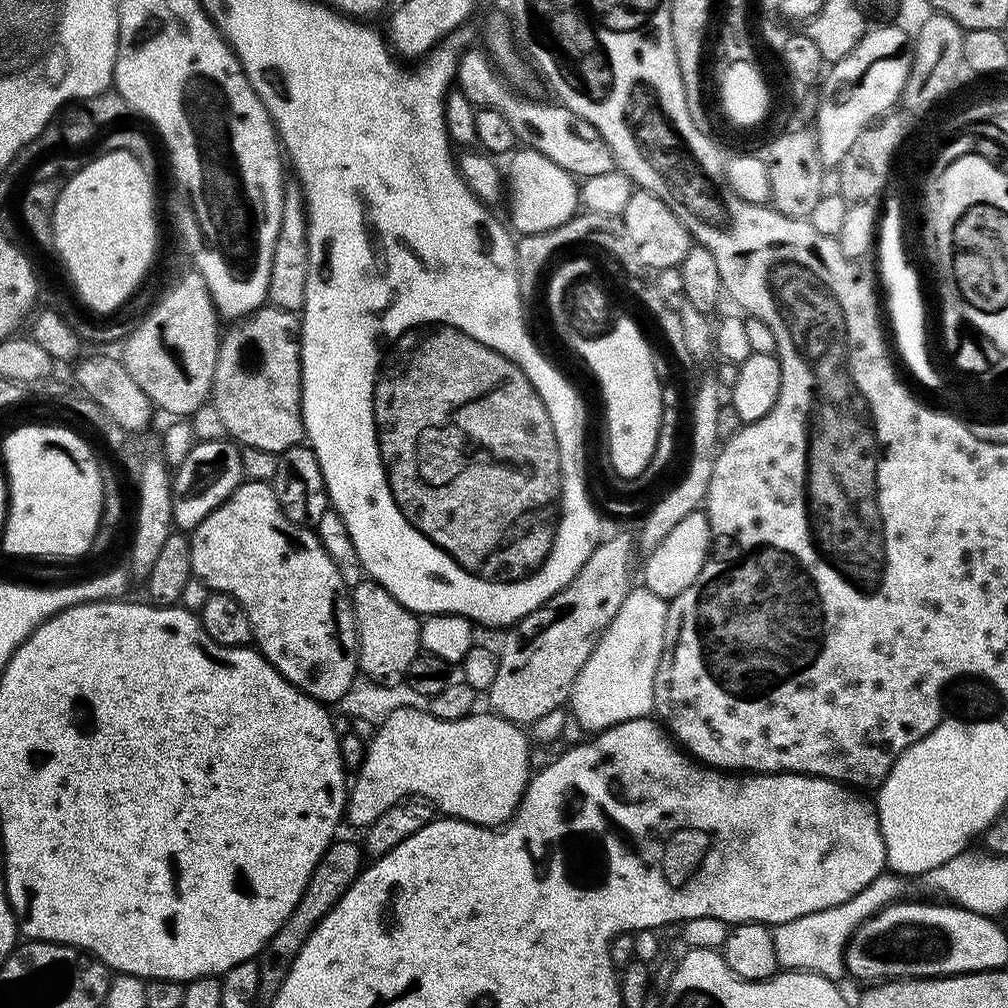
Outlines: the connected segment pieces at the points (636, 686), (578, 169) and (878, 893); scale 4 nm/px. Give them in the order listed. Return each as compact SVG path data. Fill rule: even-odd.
M633 587L628 593L626 602L622 602L618 614L614 614L610 626L596 641L586 666L582 666L574 682L570 697L571 715L583 726L585 733L602 732L615 724L647 717L653 711L654 678L664 653L664 632L668 629L668 606L669 601L663 600L649 588Z
M468 50L461 55L460 65L456 71L459 91L476 108L493 108L510 122L510 130L514 130L517 141L525 148L532 148L544 154L550 161L556 162L562 170L572 177L587 178L594 174L606 174L616 168L616 159L612 156L610 146L598 134L598 130L586 118L569 108L564 102L543 104L540 100L523 100L515 87L494 67L487 51L472 52Z
M883 872L871 880L846 902L814 914L802 915L790 922L775 925L773 938L775 953L783 969L818 973L833 982L845 977L844 950L856 928L874 913L890 904L897 903L908 890L909 881L893 872Z

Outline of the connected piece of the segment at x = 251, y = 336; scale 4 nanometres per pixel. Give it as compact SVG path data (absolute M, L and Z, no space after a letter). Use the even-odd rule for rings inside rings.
M261 306L255 312L251 312L249 316L243 317L231 325L232 328L223 333L220 338L220 349L218 350L218 362L214 370L214 382L212 383L212 395L210 403L213 413L222 422L225 433L235 443L244 448L257 448L258 450L266 450L267 452L275 452L277 454L287 450L290 446L301 443L305 439L304 434L304 415L302 414L302 374L300 373L300 330L302 320L297 313L287 312L281 308L271 306Z

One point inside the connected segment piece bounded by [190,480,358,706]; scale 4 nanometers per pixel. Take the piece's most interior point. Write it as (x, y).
(300, 611)

